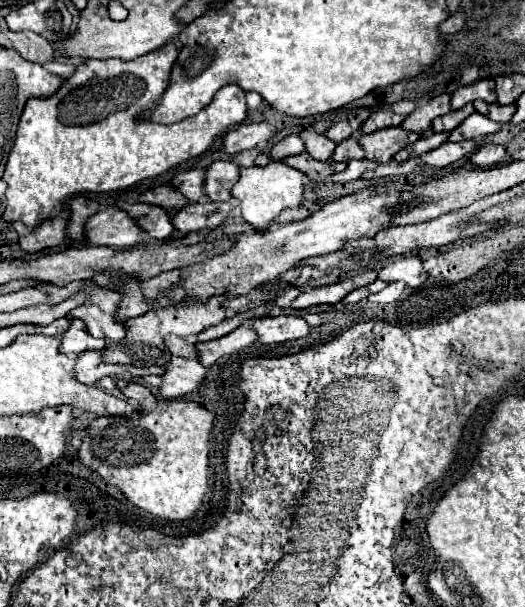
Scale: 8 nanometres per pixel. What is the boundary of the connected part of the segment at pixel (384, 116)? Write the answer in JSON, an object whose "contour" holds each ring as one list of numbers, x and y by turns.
{"contour":[[375,110,361,126,361,134,371,134,383,128,391,128,391,126,399,126,405,120,403,114,395,114,391,110]]}

